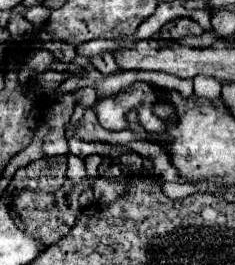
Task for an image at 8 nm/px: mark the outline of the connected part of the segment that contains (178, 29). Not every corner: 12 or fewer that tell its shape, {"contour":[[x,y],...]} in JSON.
{"contour":[[188,17],[160,29],[162,37],[202,35],[204,29]]}

